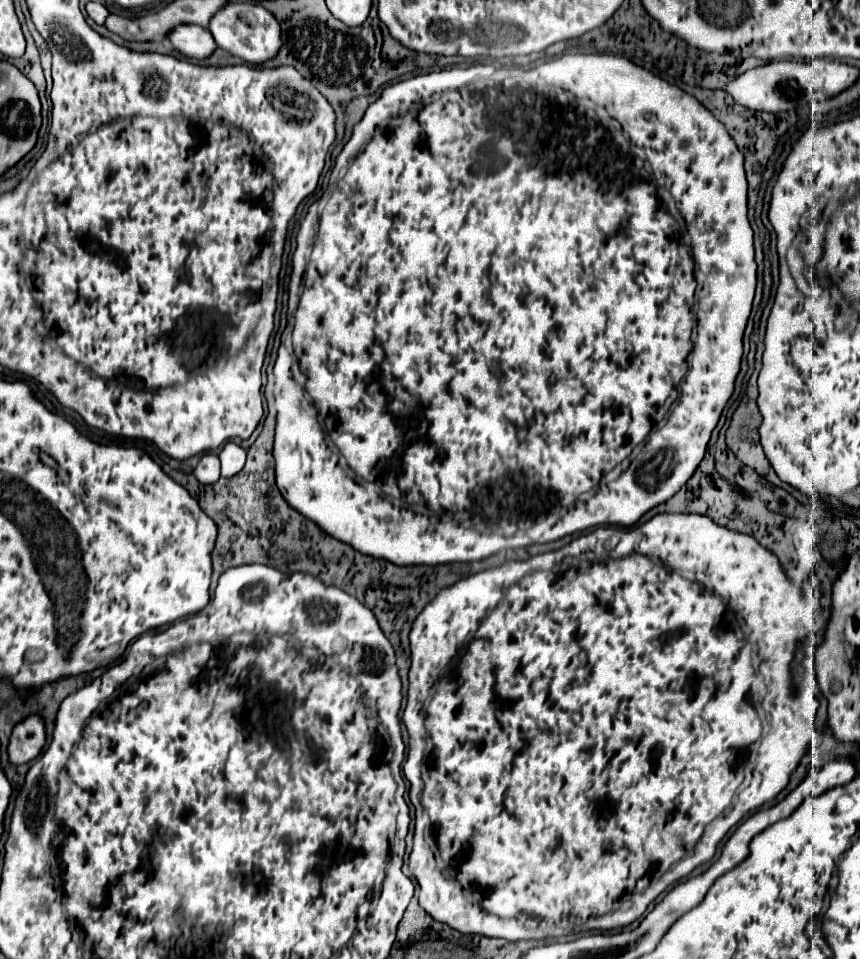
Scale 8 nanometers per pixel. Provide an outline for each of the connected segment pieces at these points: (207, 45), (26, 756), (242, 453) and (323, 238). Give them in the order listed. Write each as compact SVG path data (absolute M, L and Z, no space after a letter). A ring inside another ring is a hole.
M180 25L180 27L176 27L176 31L172 31L172 35L168 35L168 39L188 59L204 61L216 49L216 41L214 41L212 33L208 29L196 27L196 25Z
M30 715L14 725L8 745L8 755L14 765L32 761L46 741L46 729L40 715Z
M228 441L220 453L222 461L222 477L234 477L236 473L242 471L246 463L246 449L236 445L234 441Z
M568 53L568 55L562 55L562 57L560 57L560 59L558 59L558 61L550 61L550 63L544 63L544 65L540 65L540 67L534 67L534 69L528 69L528 71L524 71L524 69L520 69L520 67L514 67L514 69L494 69L494 65L472 65L472 67L466 67L466 69L460 69L460 67L456 67L456 69L442 69L442 70L440 70L440 71L436 71L436 73L428 73L428 74L425 74L425 75L417 75L417 76L414 76L414 77L411 77L411 78L409 78L409 79L406 79L406 80L403 80L403 81L400 81L400 82L397 82L397 83L396 83L396 85L390 85L390 87L386 87L386 89L384 89L384 91L382 91L382 95L380 95L380 99L378 99L378 101L376 101L376 103L372 103L372 105L370 105L370 107L368 107L368 109L366 109L366 113L364 113L364 117L362 117L362 119L360 119L360 123L358 123L358 125L356 125L356 127L354 127L354 131L352 131L352 137L350 137L350 141L348 141L348 143L346 143L346 145L344 145L344 149L342 149L342 153L340 153L340 154L339 154L339 155L338 155L338 156L337 156L337 158L336 158L336 161L335 161L335 165L334 165L334 167L333 167L333 169L332 169L332 171L331 171L331 175L330 175L330 181L329 181L329 183L330 183L330 186L331 186L331 187L336 187L336 189L334 189L334 193L332 193L332 197L330 197L330 201L328 201L328 205L326 205L326 207L324 207L324 211L322 211L322 215L320 215L320 225L318 225L318 231L316 231L316 235L314 235L314 249L312 249L312 245L308 245L308 247L306 247L306 249L304 249L304 253L302 253L302 255L296 255L296 250L295 250L295 252L294 252L294 254L293 254L293 257L292 257L292 266L293 266L293 271L292 271L292 275L291 275L291 279L290 279L290 283L289 283L289 288L288 288L288 292L289 292L289 299L288 299L288 312L287 312L287 319L288 319L288 320L289 320L289 321L288 321L288 322L294 322L294 320L295 320L295 319L294 319L294 314L295 314L295 312L296 312L296 325L294 325L294 331L292 331L292 343L294 343L294 355L296 355L296 359L298 359L298 365L300 365L300 371L302 371L302 373L304 373L304 375L306 375L306 385L304 385L304 387L302 387L302 385L298 385L298 383L296 383L296 381L294 381L294 377L292 377L292 371L290 371L290 367L292 367L292 359L288 359L288 351L286 351L286 347L280 347L280 349L278 349L278 359L276 359L276 363L274 363L274 371L272 371L272 373L274 373L274 379L276 379L276 389L274 389L274 399L276 399L276 411L278 411L278 413L276 413L276 435L274 435L274 461L276 461L276 467L274 467L274 473L276 473L276 487L278 487L278 489L280 489L280 493L282 493L282 495L284 495L284 499L286 499L286 501L288 501L288 505L290 505L290 507L294 507L294 509L296 509L296 511L298 511L298 513L302 513L302 515L306 515L306 517L308 517L308 519L310 519L310 521L314 521L314 523L316 523L316 525L318 525L318 527L320 527L320 529L322 529L322 531L326 531L326 533L328 533L328 535L332 535L332 537L334 537L334 539L340 539L340 541L344 541L344 543L346 543L346 545L350 545L350 547L354 547L354 549L356 549L356 551L360 551L360 553L364 553L364 555L370 555L370 557L376 557L376 559L388 559L388 561L390 561L390 563L394 563L394 565L444 565L444 563L462 563L462 561L482 561L482 559L486 559L486 557L490 557L490 555L494 555L494 553L498 553L498 551L502 551L502 549L512 549L512 547L518 547L518 545L520 545L520 543L522 543L522 545L530 545L530 543L548 543L548 541L556 541L556 539L560 539L560 537L566 537L566 535L572 535L572 533L576 533L576 531L586 531L586 529L590 529L590 527L596 527L596 525L624 525L624 527L630 527L630 525L634 525L634 523L636 523L636 521L638 521L638 519L640 519L640 517L642 517L642 515L644 515L644 513L646 513L646 511L648 511L648 509L652 509L652 507L656 507L656 505L660 505L660 503L664 503L664 501L668 501L668 499L670 499L670 497L672 497L672 495L674 495L674 493L678 493L678 491L680 491L680 489L682 489L682 487L684 487L684 485L686 485L686 481L688 481L688 479L690 479L690 477L692 477L692 473L694 473L694 471L696 471L696 467L698 467L698 463L700 463L700 461L702 461L702 459L704 459L704 453L706 453L706 445L708 445L708 439L710 439L710 433L712 433L712 429L714 429L714 427L716 427L716 423L718 423L718 419L720 419L720 415L722 415L722 409L724 409L724 405L726 405L726 403L728 403L728 399L730 399L730 395L732 395L732 391L734 391L734 379L736 379L736 375L738 375L738 371L740 371L740 359L742 359L742 335L744 335L744 327L746 327L746 323L748 323L748 317L750 317L750 311L752 311L752 299L754 299L754 291L756 291L756 261L754 261L754 247L752 247L752 227L750 227L750 223L748 223L748 217L746 217L746 211L748 211L748 205L746 205L746 175L744 175L744 165L742 165L742 163L744 163L744 159L742 159L742 153L740 153L740 151L738 151L738 147L736 147L736 143L734 143L734 141L732 141L732 137L730 137L730 135L728 135L728 131L726 131L726 127L724 127L724 125L722 125L722 123L720 123L720 121L718 121L718 119L714 119L714 117L712 117L712 113L710 113L710 111L708 111L708 109L706 109L706 107L704 107L704 105L700 105L700 103L698 103L698 101L696 101L696 99L694 99L694 97L692 97L692 95L688 95L688 93L686 93L686 91L682 91L682 89L678 89L678 87L676 87L676 85L670 85L670 83L668 83L668 81L664 81L664 79L660 79L660 77L656 77L656 75L652 75L652 73L650 73L650 71L646 71L646 69L644 69L644 67L638 67L638 65L634 65L634 63L632 63L632 61L628 61L628 59L626 59L626 57L618 57L618 55L606 55L606 53L590 53L590 55L580 55L580 53L574 53L574 55L570 55L570 53ZM656 183L658 183L658 185L664 185L664 187L666 187L666 189L668 189L668 191L670 191L670 193L672 193L672 197L674 197L674 201L676 201L676 209L678 209L678 211L680 211L680 213L682 213L682 217L684 217L684 221L686 221L686 225L688 225L688 233L690 233L690 237L692 237L692 255L694 255L694 259L696 259L696 269L700 269L700 271L704 271L704 273L706 273L706 281L704 281L704 289L702 289L702 297L700 297L700 307L698 307L698 313L696 313L696 317L698 317L698 329L696 329L696 345L694 345L694 351L693 351L693 349L692 349L692 341L690 341L690 333L692 333L692 327L694 327L694 324L695 324L695 321L696 321L696 318L695 318L695 315L694 315L694 313L693 313L693 310L692 310L692 306L693 306L693 299L694 299L694 292L695 292L695 289L696 289L696 277L694 277L694 259L692 259L692 257L690 257L690 253L688 253L688 247L686 247L686 243L684 243L684 239L682 239L682 231L680 231L680 227L678 227L678 223L676 223L676 225L674 225L674 223L672 223L672 219L674 219L674 217L672 217L672 215L670 215L670 213L668 213L668 207L666 207L666 203L664 203L664 201L662 201L662 197L660 197L660 195L658 195L658 189L656 189ZM672 327L674 327L674 329L678 329L678 333L676 333L676 335L672 335ZM374 341L376 341L376 343L378 343L378 345L380 345L380 349L382 349L382 351L380 351L380 357L372 357L372 355L370 355L370 347L372 347L372 345L374 345ZM676 397L678 397L678 403L676 403L676 407L674 407L674 411L672 411L672 413L670 413L670 415L668 415L668 419L666 419L666 423L664 423L664 425L662 425L662 427L660 427L660 429L654 429L654 427L656 427L656 425L658 425L658 423L660 423L660 421L662 421L662 419L664 419L664 417L666 417L666 413L668 413L668 409L670 409L670 407L672 407L672 403L674 403L674 401L676 401ZM318 419L320 419L320 425L322 425L322 427L324 427L324 431L326 431L326 435L328 435L328 439L330 439L330 441L332 441L332 443L334 443L334 445L336 445L336 447L338 447L338 451L340 451L340 453L342 453L342 455L344 455L344 459L346 459L346 463L348 463L348 467L350 467L350 469L352 469L352 471L354 471L354 475L356 475L356 477L360 477L360 479L362 479L362 481L368 481L368 483L376 483L376 485L378 485L378 489L376 489L376 487L362 487L362 483L360 483L360 479L352 479L352 477L348 477L348 473L346 473L346 471L342 471L342 469L340 469L340 465L338 465L338 455L334 455L334 453L332 453L332 451L330 451L330 449L328 449L328 445L326 445L326 443L324 443L324 431L322 431L322 429L320 429L320 425L318 425ZM636 445L644 445L644 447L642 447L642 449L640 449L640 453L638 453L638 457L636 457L636 459L634 459L634 461L632 461L632 463L630 463L630 467L628 467L628 469L626 469L626 471L622 471L622 473L620 473L620 477L618 477L618 479L614 479L614 481L610 481L610 483L608 483L608 485L602 485L602 483L600 483L600 479L602 479L602 475L606 475L606 473L610 473L610 471L612 471L612 469L614 469L614 467L618 467L618 465L620 465L620 463L622 463L622 461L624 461L624 459L628 459L628 457L630 457L630 455L632 455L632 451L634 451L634 447L636 447ZM592 489L596 489L596 493L594 493L594 495L592 495L592 497L590 497L590 501L588 501L588 499L582 499L582 501L580 501L580 497L582 497L582 495L584 495L584 493L590 493L590 491L592 491ZM548 517L554 517L554 521L556 521L556 523L554 523L554 525L552 525L552 527L550 527L550 525L548 525L548 531L544 531L544 533L542 533L542 535L538 535L538 537L536 537L536 539L538 539L538 541L522 541L522 537L520 537L520 539L518 539L518 537L516 537L516 531L520 531L520 529L530 529L530 527L534 527L534 525L536 525L536 523L540 523L540 521L548 521Z

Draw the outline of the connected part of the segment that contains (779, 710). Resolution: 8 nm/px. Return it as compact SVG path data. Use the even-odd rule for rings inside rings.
M658 513L650 521L626 531L614 527L598 527L592 533L574 539L570 545L557 551L539 554L526 561L508 561L499 567L460 579L458 583L442 589L418 613L418 617L410 627L408 639L410 639L412 655L410 655L410 669L408 669L408 699L400 711L400 721L408 733L406 739L408 757L402 765L402 773L410 781L410 801L416 807L416 833L414 833L414 849L410 855L410 871L420 887L420 895L418 895L420 907L436 921L446 923L448 927L460 933L500 937L506 941L522 941L522 939L536 941L546 937L564 937L576 931L590 929L588 923L594 919L600 919L600 931L620 929L634 923L666 887L685 878L696 867L708 862L714 856L717 845L725 836L722 825L710 825L710 823L724 823L724 821L716 821L716 817L722 815L728 817L726 821L728 823L726 829L728 829L730 815L732 815L733 827L749 813L762 807L764 803L770 803L788 785L790 775L794 773L800 759L808 751L808 745L816 731L812 723L806 721L804 715L816 715L820 707L816 671L814 667L810 671L806 669L806 681L800 681L800 689L794 691L790 663L794 659L794 647L800 641L804 641L812 631L814 625L812 609L814 607L812 607L808 585L798 587L796 583L792 583L792 579L786 577L780 561L776 559L776 555L772 555L770 549L762 547L748 533L730 531L722 525L716 525L710 517L696 515L696 513L688 513L688 515ZM610 535L620 535L620 545L614 551L604 549L604 541ZM504 593L509 603L506 612L503 608L497 609L498 603L502 599L505 600ZM728 605L738 613L738 617L744 619L750 631L748 635L756 643L758 657L762 659L760 673L764 675L766 681L766 697L762 701L768 719L766 735L762 735L762 723L750 699L752 665L748 663L742 651L728 651L728 647L732 647L732 639L736 639L736 647L750 647L740 643L740 637L744 637L740 633L744 631L736 631L736 627L732 627L732 615L726 615ZM468 643L470 644L458 659L457 669L452 669L450 675L438 677L438 671L450 663L450 659L457 655L462 645ZM532 737L536 737L536 761L516 761L516 757L522 755L522 749L528 747L528 741L532 741ZM420 771L424 781L422 797L420 797ZM740 783L748 783L748 788L740 791L734 806L724 812L724 809L728 809L728 803L732 803L734 791L738 789ZM438 851L446 865L446 871L452 877L444 877L444 873L436 867Z

